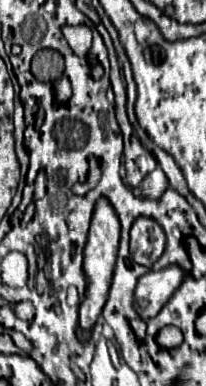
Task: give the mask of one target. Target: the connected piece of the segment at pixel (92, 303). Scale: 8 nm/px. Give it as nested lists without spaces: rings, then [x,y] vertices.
[[[99,198],[95,204],[95,214],[91,218],[91,226],[89,226],[89,234],[87,234],[87,242],[85,242],[85,250],[83,250],[83,272],[87,278],[87,294],[79,306],[79,324],[85,332],[89,332],[93,328],[93,324],[97,322],[105,300],[107,300],[107,292],[111,286],[111,274],[115,268],[115,260],[117,260],[117,248],[119,248],[119,222],[117,216],[113,216],[115,210],[109,204],[107,198]]]

